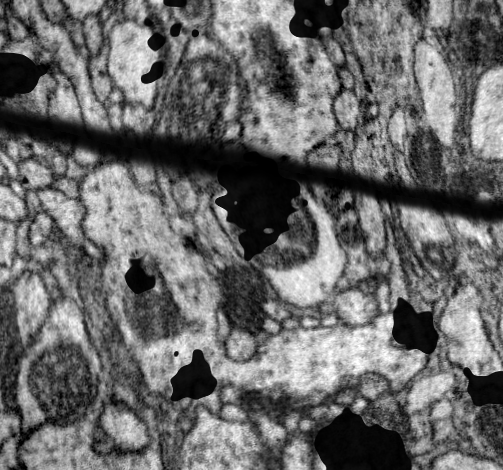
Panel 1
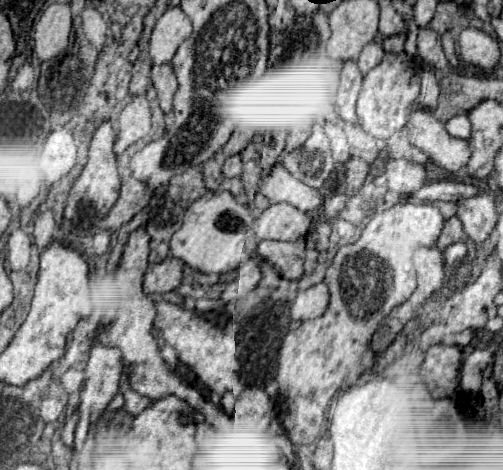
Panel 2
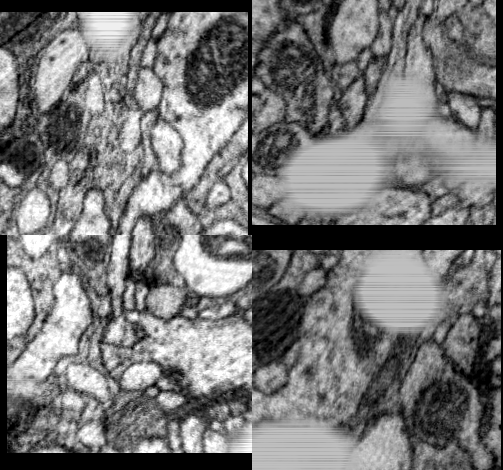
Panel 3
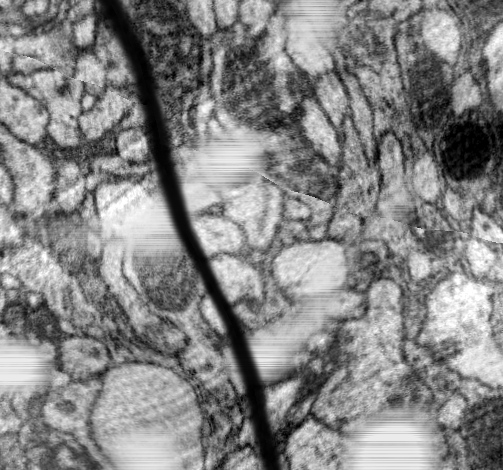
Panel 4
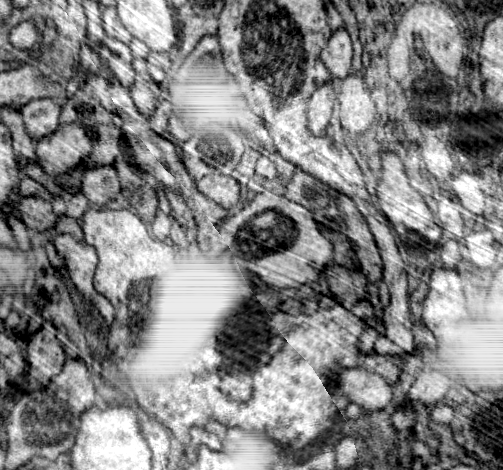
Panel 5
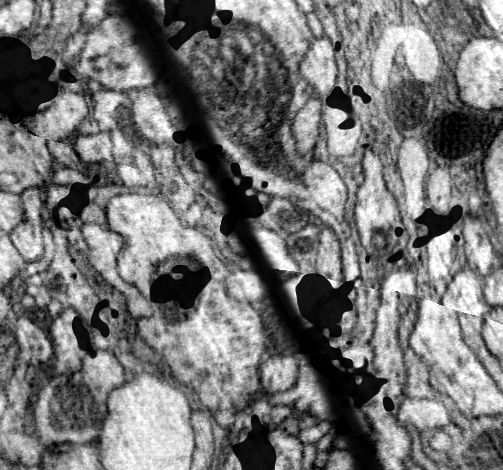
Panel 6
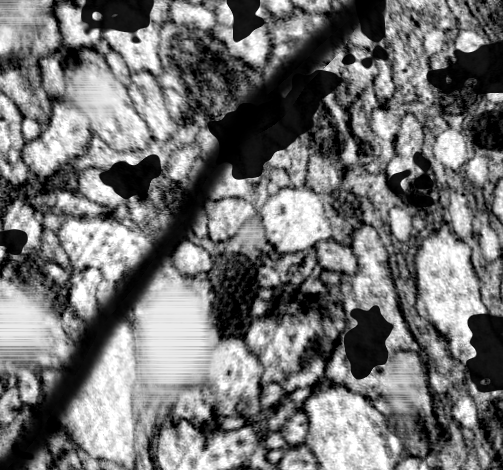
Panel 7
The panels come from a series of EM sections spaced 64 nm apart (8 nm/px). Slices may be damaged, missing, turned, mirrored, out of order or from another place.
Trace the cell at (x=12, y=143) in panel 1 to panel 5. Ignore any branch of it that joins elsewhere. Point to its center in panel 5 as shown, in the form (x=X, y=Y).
(x=29, y=188)

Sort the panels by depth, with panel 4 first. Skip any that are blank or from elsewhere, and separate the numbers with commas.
4, 7, 2, 6, 5, 3, 1

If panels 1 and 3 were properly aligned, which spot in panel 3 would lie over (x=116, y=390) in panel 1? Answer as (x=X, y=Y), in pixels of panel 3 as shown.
(x=381, y=421)

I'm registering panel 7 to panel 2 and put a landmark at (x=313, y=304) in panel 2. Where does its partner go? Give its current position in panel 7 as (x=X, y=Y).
(x=193, y=257)

